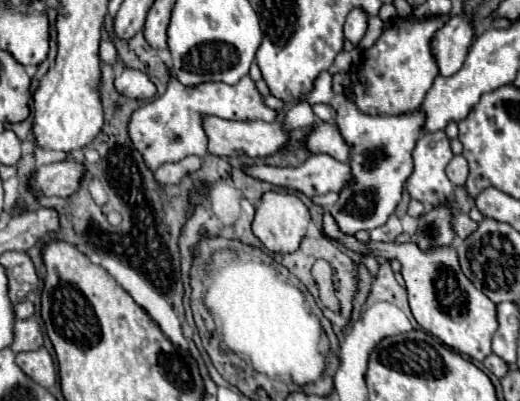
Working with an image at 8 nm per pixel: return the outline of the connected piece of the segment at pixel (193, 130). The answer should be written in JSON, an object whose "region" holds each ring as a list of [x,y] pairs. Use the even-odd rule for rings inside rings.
{"region":[[[247,75],[237,85],[227,83],[203,83],[197,87],[185,87],[177,79],[171,79],[167,91],[155,97],[147,105],[133,111],[129,121],[129,139],[133,147],[143,155],[145,165],[155,171],[163,163],[177,163],[189,155],[207,155],[207,135],[201,127],[201,115],[217,115],[235,121],[275,121],[277,111],[267,107],[263,95],[257,91],[253,79]]]}

